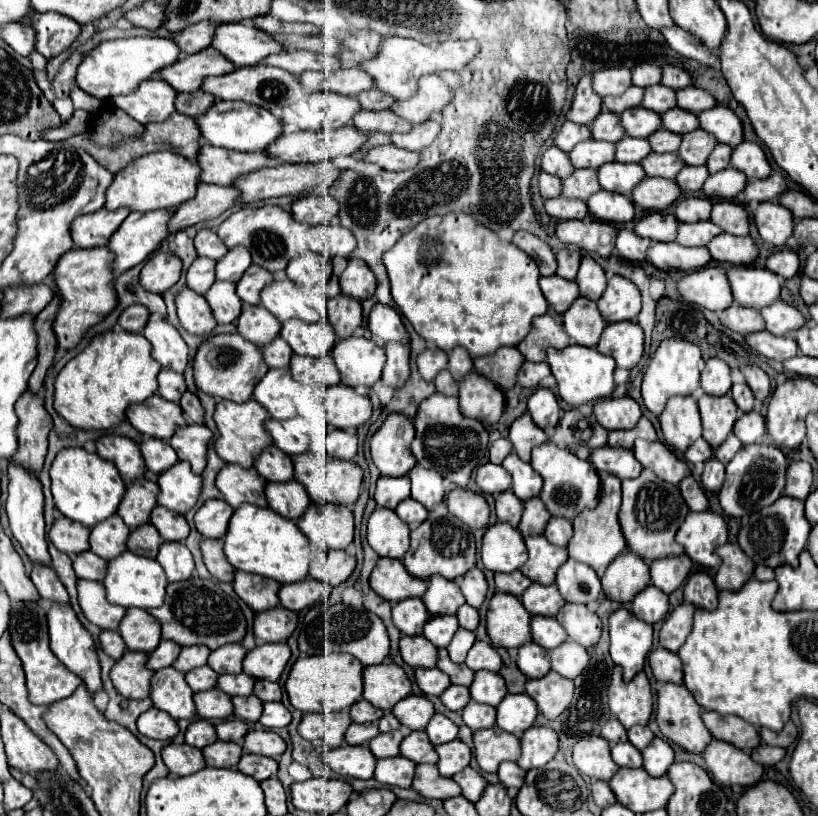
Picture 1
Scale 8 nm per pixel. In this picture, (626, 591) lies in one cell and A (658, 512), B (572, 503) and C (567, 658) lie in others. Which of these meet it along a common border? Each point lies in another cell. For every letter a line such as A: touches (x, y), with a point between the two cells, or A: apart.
A: touches (639, 556)
B: apart
C: apart

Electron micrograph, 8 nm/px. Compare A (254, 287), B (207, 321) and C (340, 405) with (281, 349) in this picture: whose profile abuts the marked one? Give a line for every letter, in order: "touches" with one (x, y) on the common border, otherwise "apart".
A: apart
B: apart
C: apart

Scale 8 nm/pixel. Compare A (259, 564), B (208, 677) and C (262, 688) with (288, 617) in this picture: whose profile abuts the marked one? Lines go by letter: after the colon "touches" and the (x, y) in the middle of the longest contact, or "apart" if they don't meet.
A: apart
B: apart
C: apart

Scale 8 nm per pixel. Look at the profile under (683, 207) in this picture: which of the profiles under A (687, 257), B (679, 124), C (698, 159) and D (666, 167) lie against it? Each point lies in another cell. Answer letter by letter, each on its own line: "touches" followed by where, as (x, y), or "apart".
A: apart
B: apart
C: apart
D: apart

